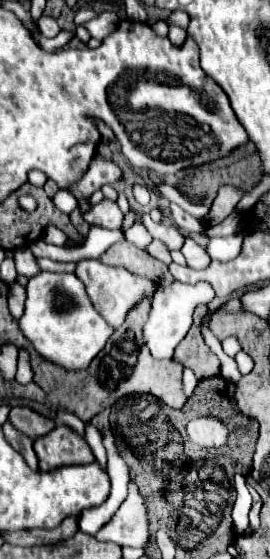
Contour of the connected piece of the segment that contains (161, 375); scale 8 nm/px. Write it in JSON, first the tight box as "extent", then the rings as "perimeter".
{"extent":[31,297,185,423],"perimeter":[[[151,297],[141,299],[129,313],[125,323],[115,329],[115,333],[109,337],[103,351],[91,361],[87,371],[65,371],[63,367],[45,361],[39,357],[35,349],[31,355],[31,363],[35,369],[35,383],[41,385],[47,393],[47,403],[53,409],[65,407],[79,415],[85,423],[91,421],[99,411],[103,411],[107,405],[113,405],[119,397],[125,397],[127,393],[153,393],[169,407],[183,407],[185,395],[183,395],[183,365],[175,359],[153,359],[149,353],[147,343],[143,341],[143,325],[151,311]]]}

